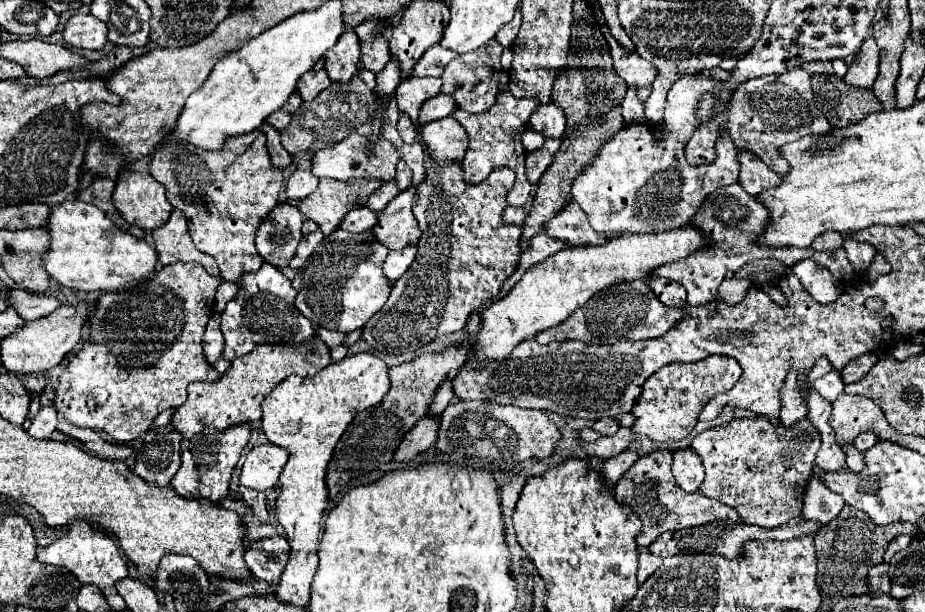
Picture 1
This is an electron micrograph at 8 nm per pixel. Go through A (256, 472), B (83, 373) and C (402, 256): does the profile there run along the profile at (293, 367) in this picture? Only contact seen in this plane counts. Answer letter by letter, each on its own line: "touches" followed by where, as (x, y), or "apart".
A: apart
B: touches (196, 382)
C: apart

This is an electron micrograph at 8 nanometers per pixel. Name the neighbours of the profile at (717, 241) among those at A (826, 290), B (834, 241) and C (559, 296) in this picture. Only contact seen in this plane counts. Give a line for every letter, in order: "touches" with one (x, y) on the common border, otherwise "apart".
A: touches (811, 260)
B: touches (819, 250)
C: touches (690, 253)

